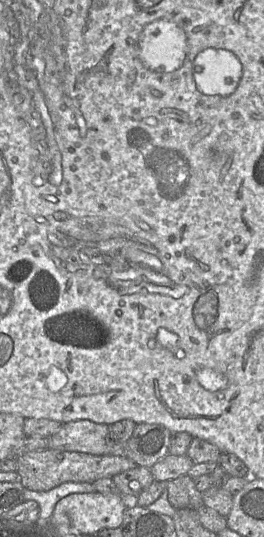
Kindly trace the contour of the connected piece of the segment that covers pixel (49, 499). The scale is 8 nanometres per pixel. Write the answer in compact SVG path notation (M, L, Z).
M67 482L49 491L24 490L25 501L36 501L40 507L40 518L51 519L55 506L62 498L75 493L96 492L92 483Z

